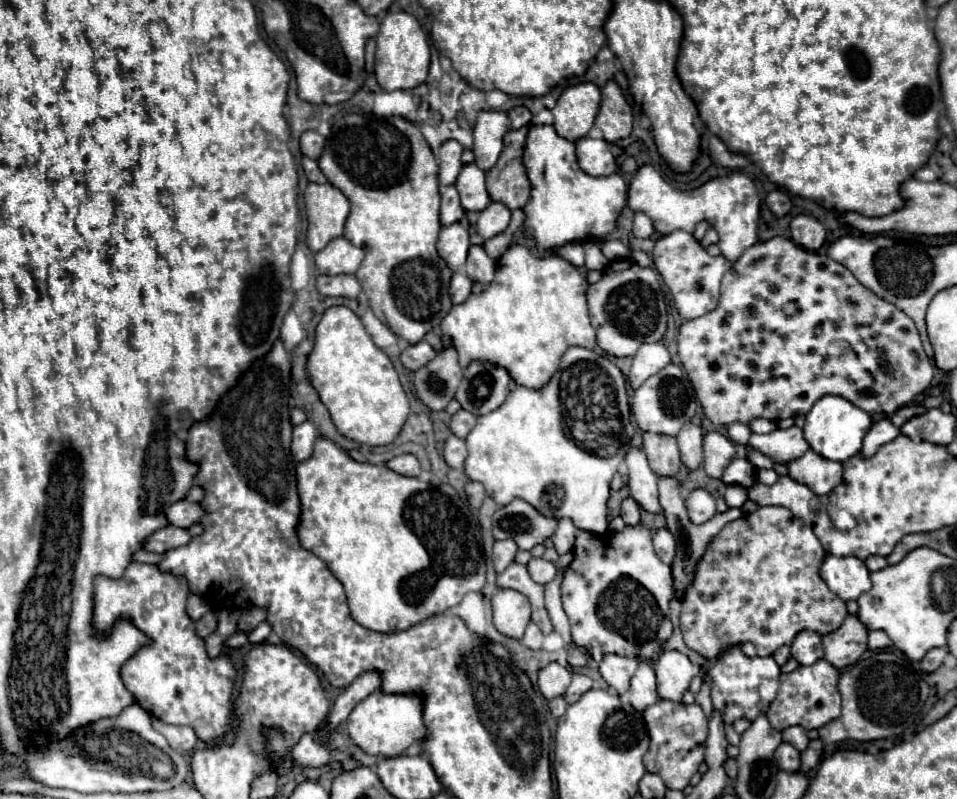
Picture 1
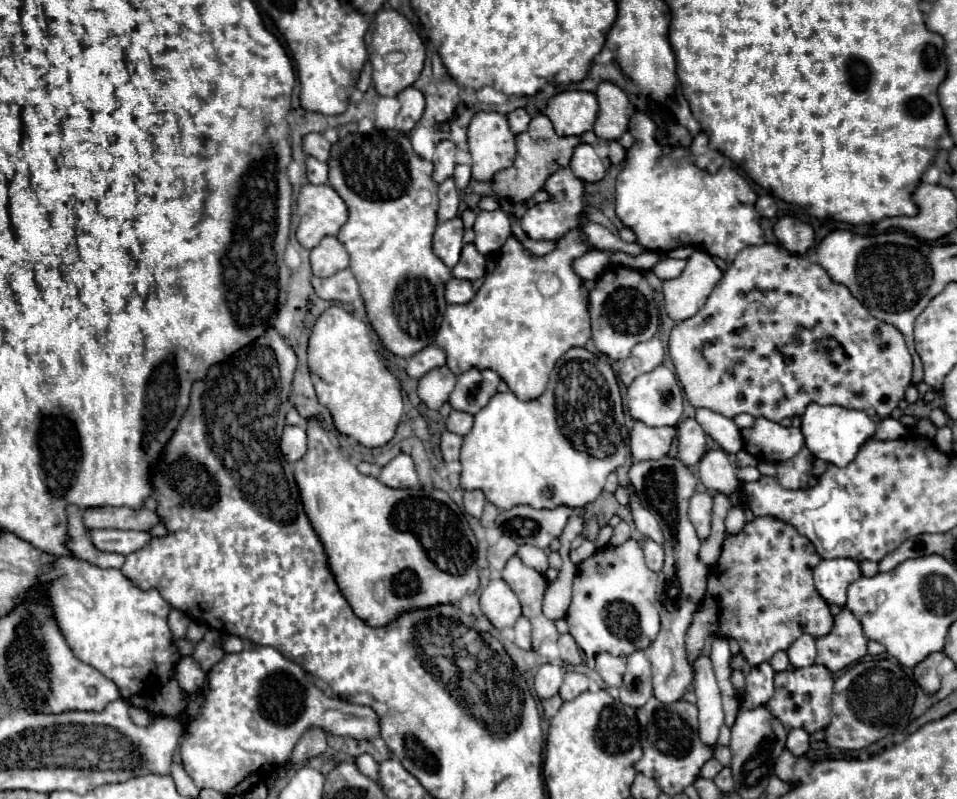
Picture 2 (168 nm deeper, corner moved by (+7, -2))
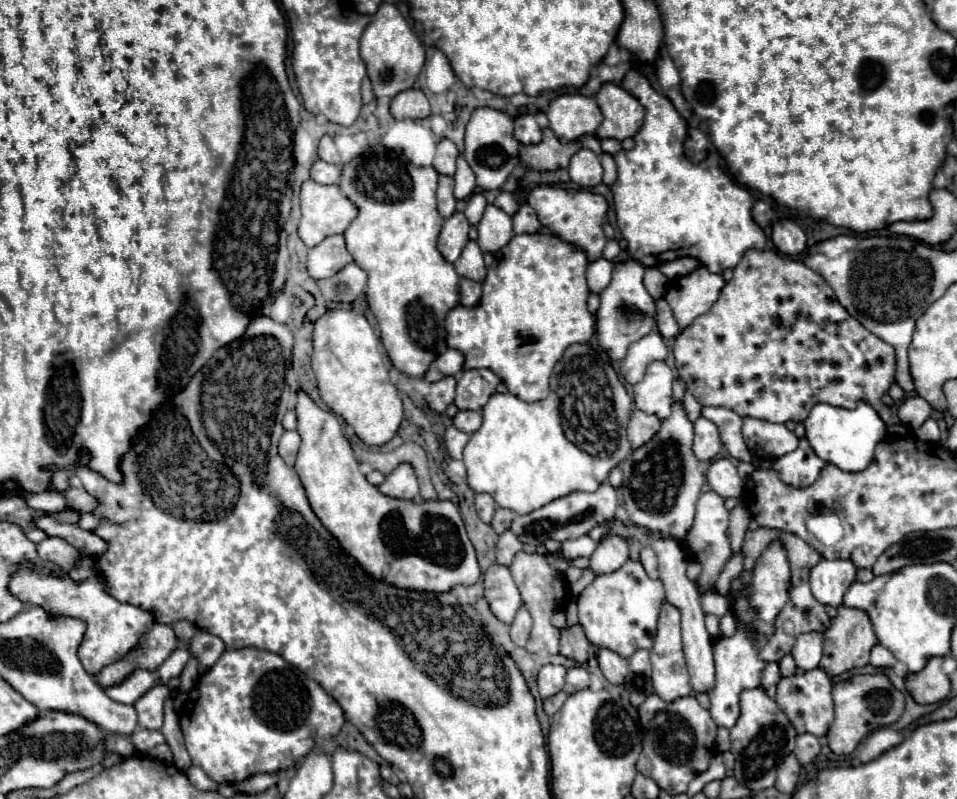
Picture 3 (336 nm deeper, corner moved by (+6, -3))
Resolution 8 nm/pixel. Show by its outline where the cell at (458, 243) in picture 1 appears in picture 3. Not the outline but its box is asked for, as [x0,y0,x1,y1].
[439,213,469,263]

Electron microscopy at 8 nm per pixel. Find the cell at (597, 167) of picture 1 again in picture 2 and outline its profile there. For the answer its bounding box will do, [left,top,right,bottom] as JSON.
[570,142,606,182]

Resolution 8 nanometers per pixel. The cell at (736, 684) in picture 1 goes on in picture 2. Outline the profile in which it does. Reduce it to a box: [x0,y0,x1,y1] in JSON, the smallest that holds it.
[738,662,774,710]

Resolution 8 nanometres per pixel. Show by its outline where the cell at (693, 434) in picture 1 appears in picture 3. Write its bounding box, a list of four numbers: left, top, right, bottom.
[693,417,723,461]

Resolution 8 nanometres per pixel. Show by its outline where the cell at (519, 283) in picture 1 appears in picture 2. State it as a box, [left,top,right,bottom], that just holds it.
[436,230,590,400]

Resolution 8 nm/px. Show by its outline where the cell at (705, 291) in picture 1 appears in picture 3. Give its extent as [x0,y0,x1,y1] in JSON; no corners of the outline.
[665,265,725,329]

